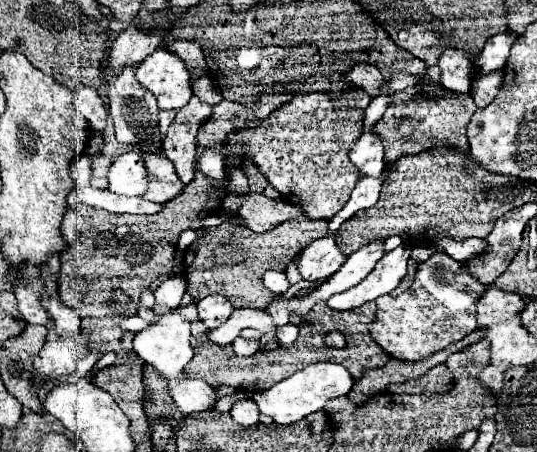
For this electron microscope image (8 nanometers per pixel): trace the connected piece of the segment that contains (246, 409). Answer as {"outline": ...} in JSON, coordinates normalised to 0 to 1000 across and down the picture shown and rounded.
{"outline":[[[451,883],[451,887],[439,887],[428,905],[428,923],[451,940],[451,945],[466,945],[473,936],[480,936],[480,896],[469,887],[469,883]]]}

